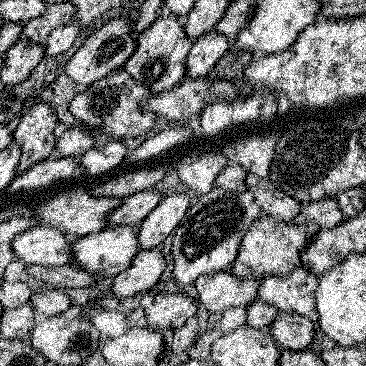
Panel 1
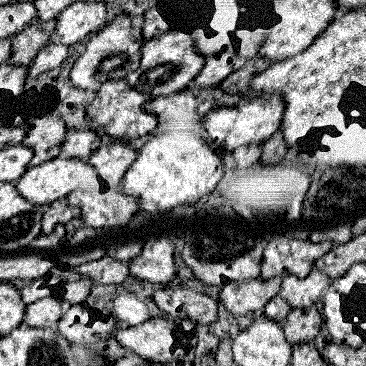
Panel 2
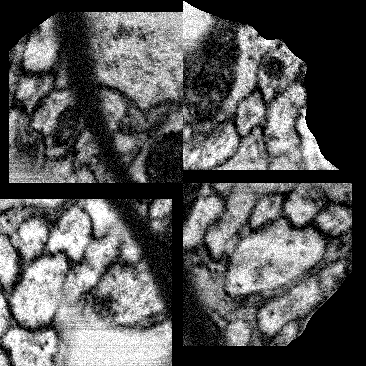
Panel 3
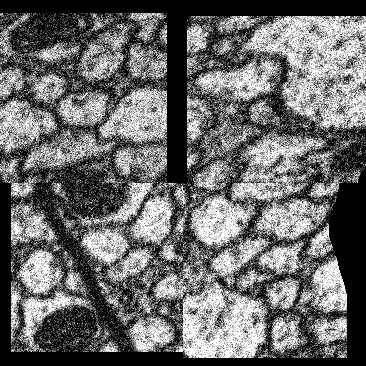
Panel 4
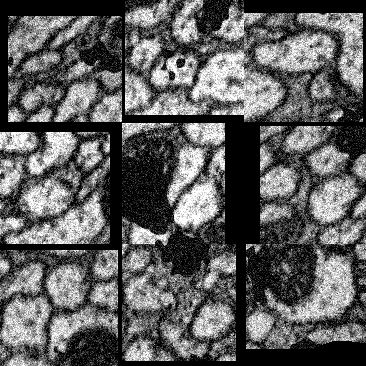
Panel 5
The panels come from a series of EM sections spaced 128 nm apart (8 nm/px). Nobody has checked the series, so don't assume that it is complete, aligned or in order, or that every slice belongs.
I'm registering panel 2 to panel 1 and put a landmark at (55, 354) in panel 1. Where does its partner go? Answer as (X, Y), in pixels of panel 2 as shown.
(66, 354)

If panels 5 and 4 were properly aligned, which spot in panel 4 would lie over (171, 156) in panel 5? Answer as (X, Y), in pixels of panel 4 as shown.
(116, 180)

